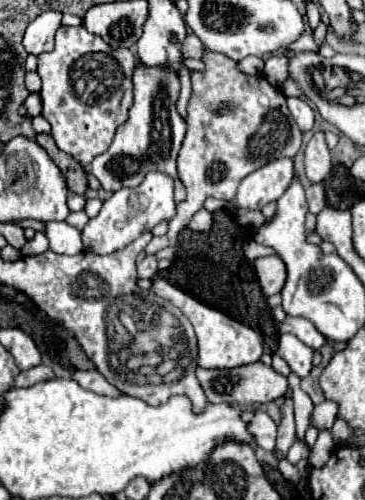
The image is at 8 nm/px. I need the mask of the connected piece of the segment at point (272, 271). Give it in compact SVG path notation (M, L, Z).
M278 255L256 259L254 269L256 269L256 275L260 279L260 285L266 297L280 293L286 281L286 265Z

